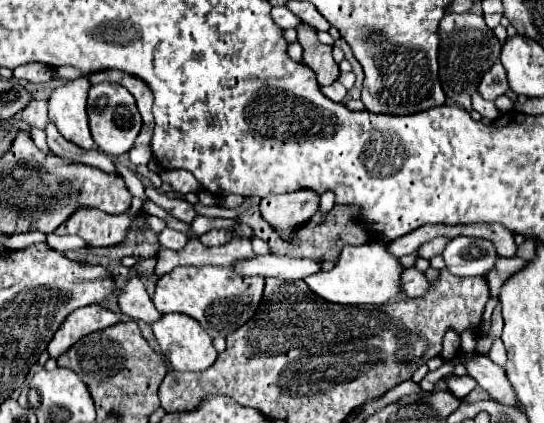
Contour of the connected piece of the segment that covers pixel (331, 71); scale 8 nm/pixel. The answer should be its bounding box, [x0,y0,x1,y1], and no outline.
[297,24,339,86]

